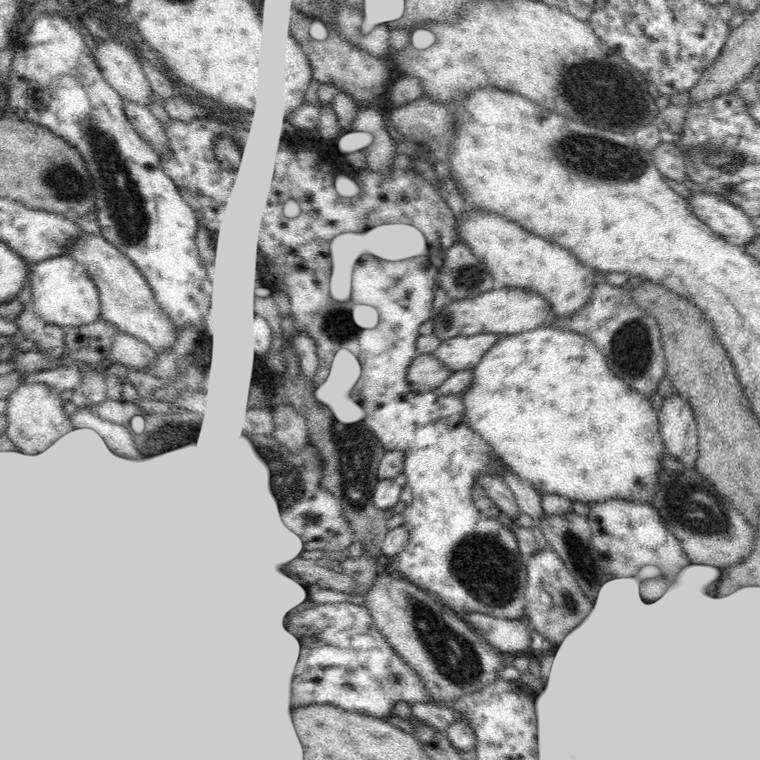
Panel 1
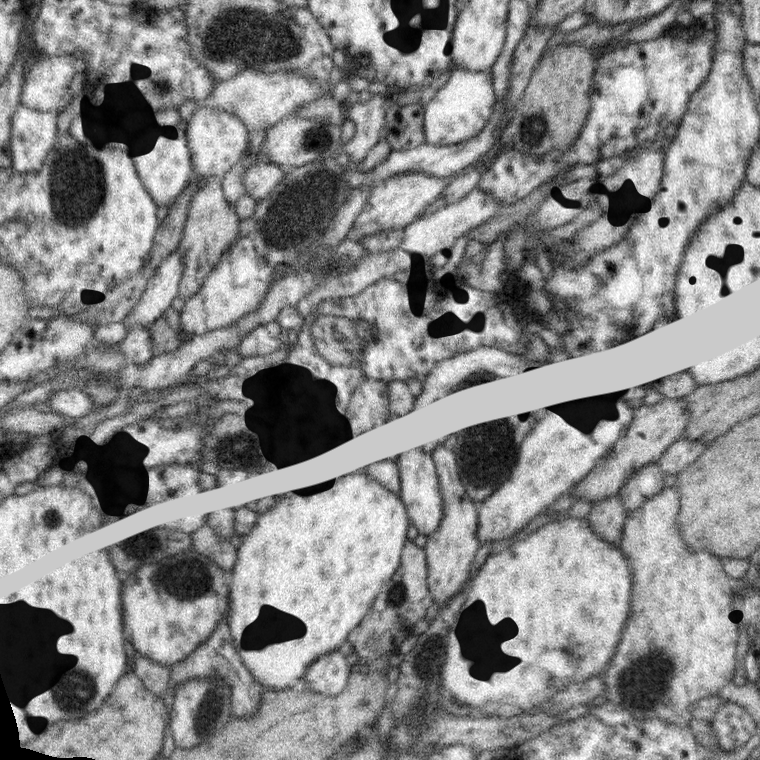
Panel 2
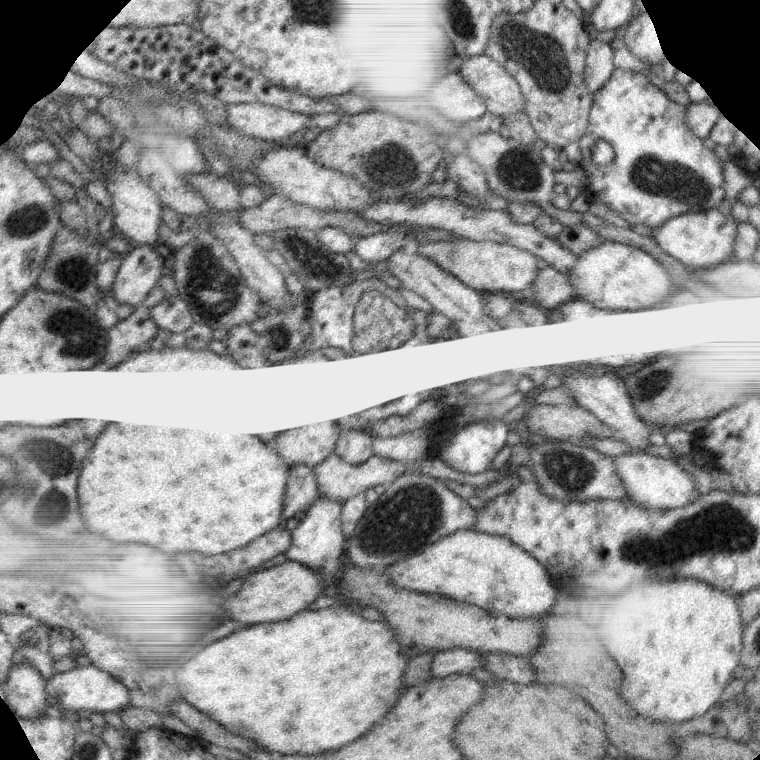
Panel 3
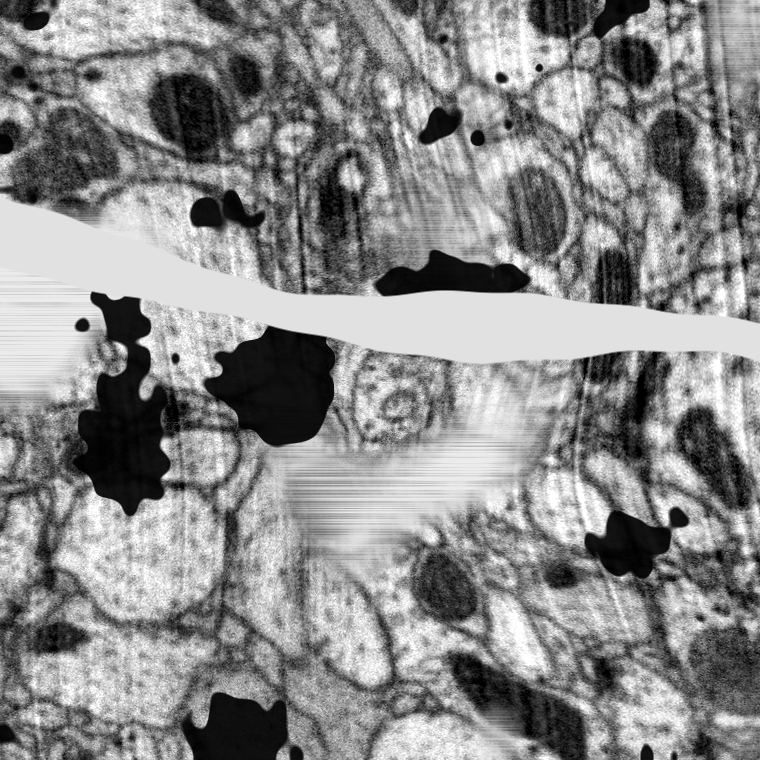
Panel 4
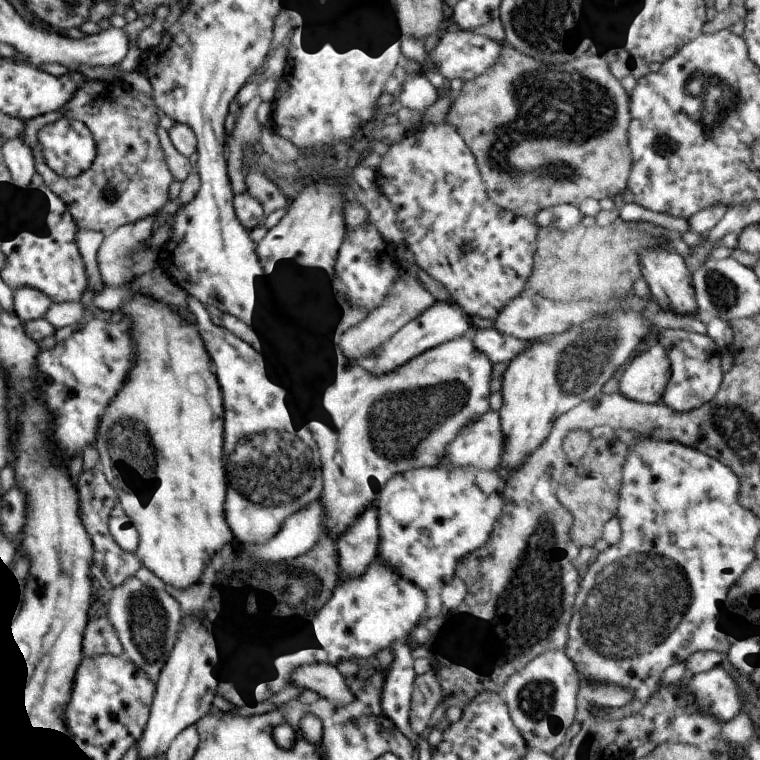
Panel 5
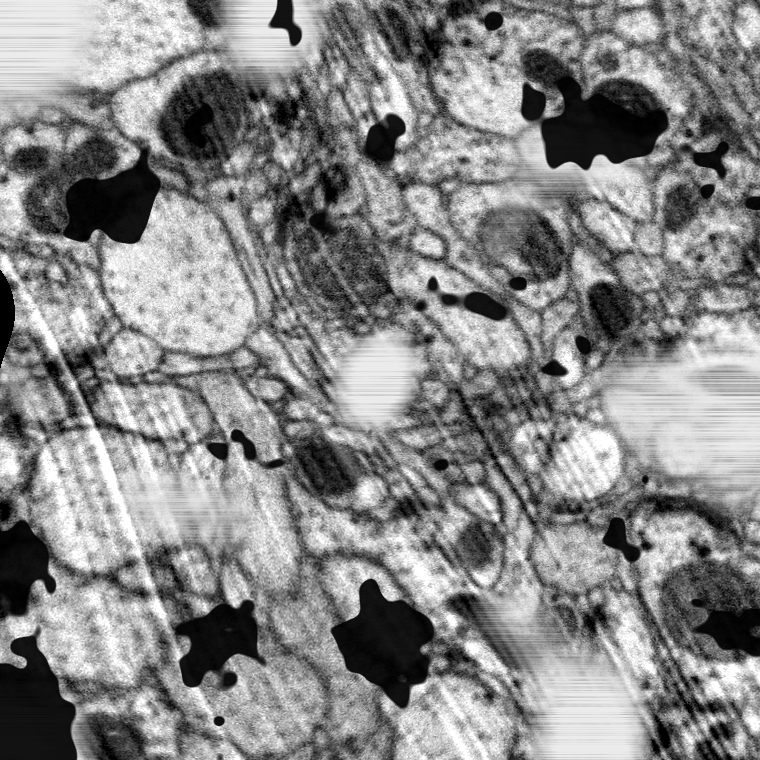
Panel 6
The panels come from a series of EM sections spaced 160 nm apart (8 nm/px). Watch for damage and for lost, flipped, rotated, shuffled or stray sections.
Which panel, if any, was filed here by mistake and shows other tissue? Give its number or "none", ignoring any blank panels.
5

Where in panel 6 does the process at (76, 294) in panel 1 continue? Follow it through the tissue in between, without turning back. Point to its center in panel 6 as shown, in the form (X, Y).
(585, 463)

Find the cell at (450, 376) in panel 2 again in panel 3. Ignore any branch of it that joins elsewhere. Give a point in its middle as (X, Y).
(335, 479)

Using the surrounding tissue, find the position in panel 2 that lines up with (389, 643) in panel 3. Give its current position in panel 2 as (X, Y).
(560, 546)

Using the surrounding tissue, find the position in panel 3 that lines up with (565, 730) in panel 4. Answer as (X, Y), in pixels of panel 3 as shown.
(714, 527)

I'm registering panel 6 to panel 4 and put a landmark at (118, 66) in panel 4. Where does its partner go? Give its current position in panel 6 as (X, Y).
(148, 97)

